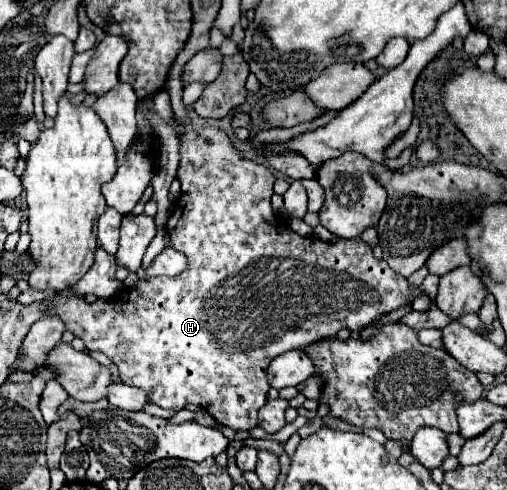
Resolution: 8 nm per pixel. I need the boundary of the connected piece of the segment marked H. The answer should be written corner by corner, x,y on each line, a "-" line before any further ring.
201,126
201,128
193,128
185,134
181,134
177,180
181,182
181,196
173,204
171,216
167,220
167,232
171,234
171,246
175,250
181,250
189,258
189,270
185,270
185,274
179,274
173,278
171,276
155,276
155,278
149,278
147,282
139,282
137,286
133,286
133,288
129,288
129,290
125,290
109,300
97,300
95,304
87,304
79,296
57,296
57,298
45,300
45,302
55,306
49,314
61,316
67,330
71,330
75,336
79,336
89,350
99,350
115,362
115,366
121,372
123,384
141,388
147,394
149,402
153,402
165,410
177,412
177,410
183,410
187,404
195,404
195,406
201,406
203,410
207,410
221,424
231,426
233,430
251,430
257,426
257,410
267,402
267,392
271,388
269,378
267,378
267,368
279,354
295,350
295,348
305,348
313,342
337,336
337,332
343,328
349,328
351,332
361,332
365,326
373,324
381,316
393,312
395,308
411,306
411,302
417,296
427,294
419,286
411,286
407,278
403,278
401,274
391,270
385,260
377,260
371,252
371,246
365,244
361,238
349,238
349,240
339,240
337,244
329,244
329,242
323,242
315,236
303,238
297,232
293,232
291,228
283,228
282,221
278,219
271,205
273,182
275,182
273,172
263,164
257,164
253,160
243,158
243,154
231,144
229,136
217,126

